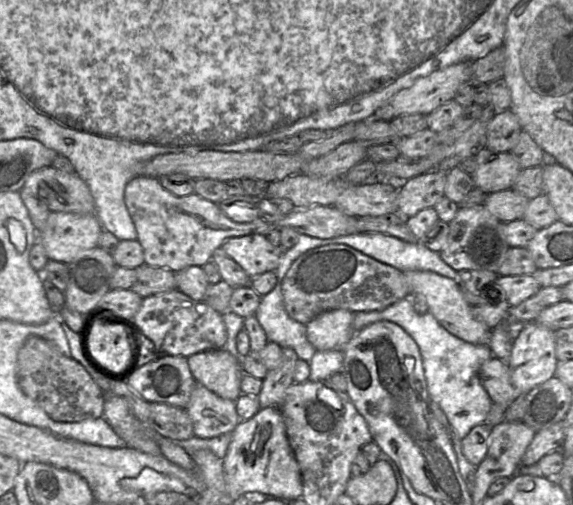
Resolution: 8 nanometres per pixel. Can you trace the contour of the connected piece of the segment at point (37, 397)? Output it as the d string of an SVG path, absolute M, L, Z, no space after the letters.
M38 336L26 339L18 351L16 379L24 394L54 421L80 422L102 417L104 392L82 364L72 357L64 356L51 341Z

